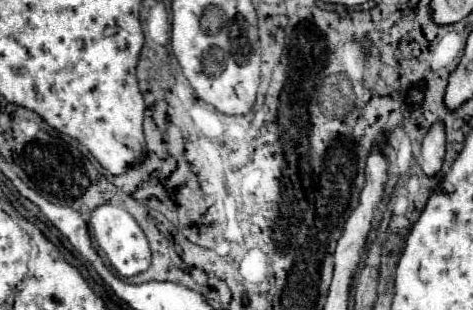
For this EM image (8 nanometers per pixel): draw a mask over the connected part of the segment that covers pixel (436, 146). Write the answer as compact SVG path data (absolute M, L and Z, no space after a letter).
M435 122L423 138L419 164L427 176L435 176L441 170L445 156L445 124Z

